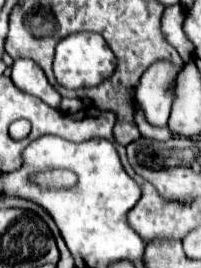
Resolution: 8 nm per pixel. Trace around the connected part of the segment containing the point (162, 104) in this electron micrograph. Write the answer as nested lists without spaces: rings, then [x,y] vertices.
[[[156,61],[140,77],[138,105],[142,105],[146,119],[150,119],[150,123],[156,127],[166,127],[168,123],[174,79],[182,69],[182,65],[172,61]]]

